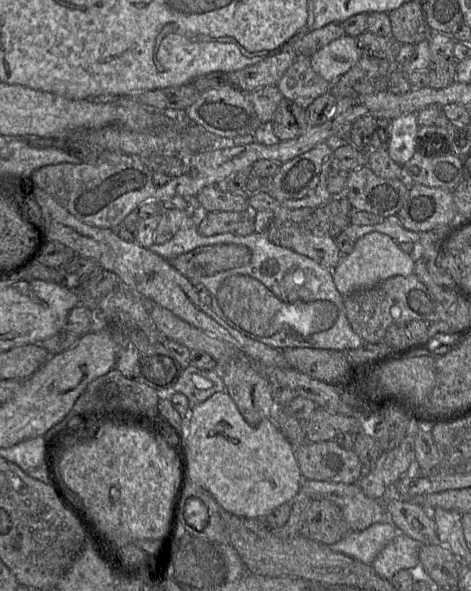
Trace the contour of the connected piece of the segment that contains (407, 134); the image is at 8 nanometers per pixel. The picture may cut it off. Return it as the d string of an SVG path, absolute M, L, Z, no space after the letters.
M408 113L391 120L387 152L397 164L404 166L416 152L418 129L416 113Z

